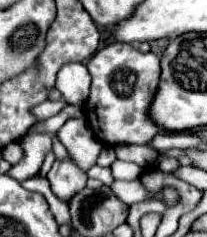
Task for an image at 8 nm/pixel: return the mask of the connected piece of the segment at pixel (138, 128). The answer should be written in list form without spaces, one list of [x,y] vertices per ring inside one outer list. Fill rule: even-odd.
[[[113,43],[99,49],[87,63],[93,77],[91,95],[87,99],[89,125],[103,145],[127,145],[127,143],[149,143],[159,127],[149,117],[149,105],[159,87],[159,59],[149,51],[141,53],[129,43]]]

